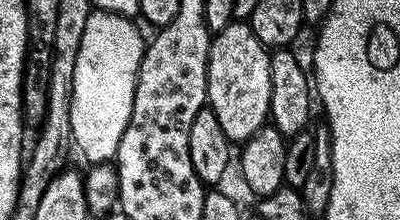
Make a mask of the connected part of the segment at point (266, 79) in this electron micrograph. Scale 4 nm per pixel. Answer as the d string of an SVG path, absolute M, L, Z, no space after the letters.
M230 21L223 31L212 34L207 67L207 105L213 110L223 135L231 143L244 143L269 121L271 103L270 50L244 21Z

